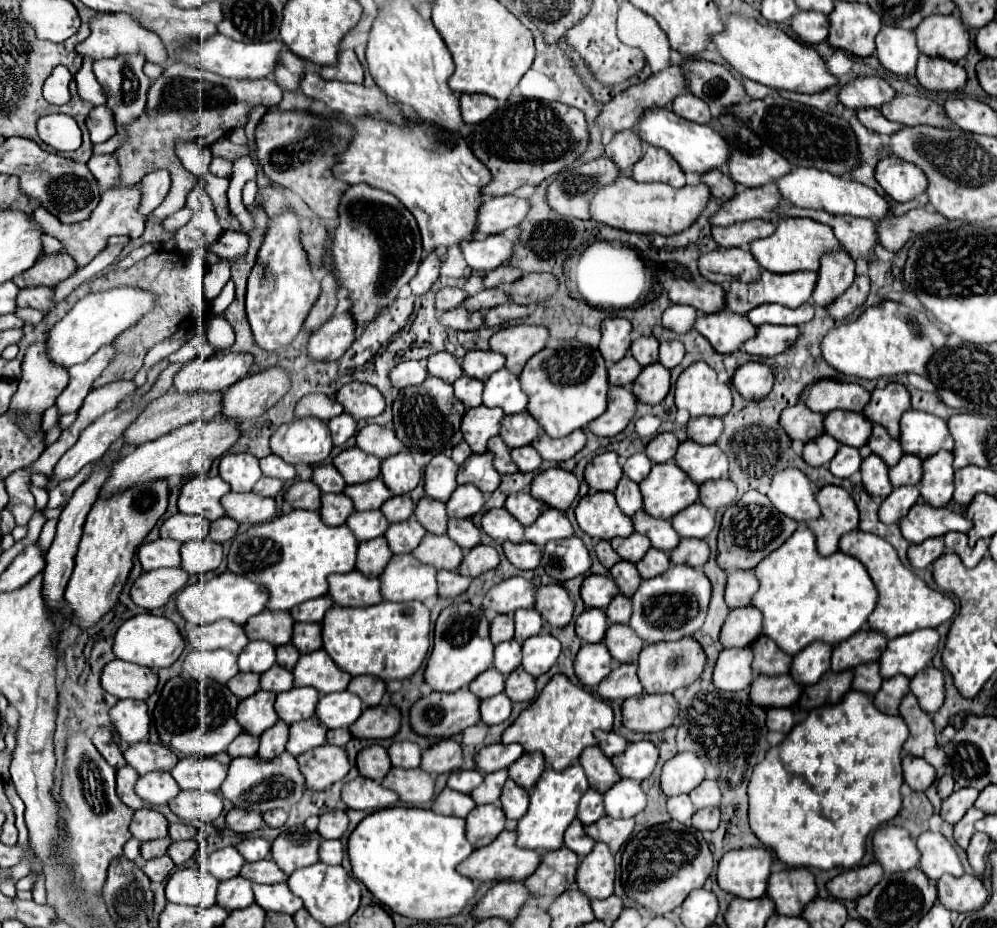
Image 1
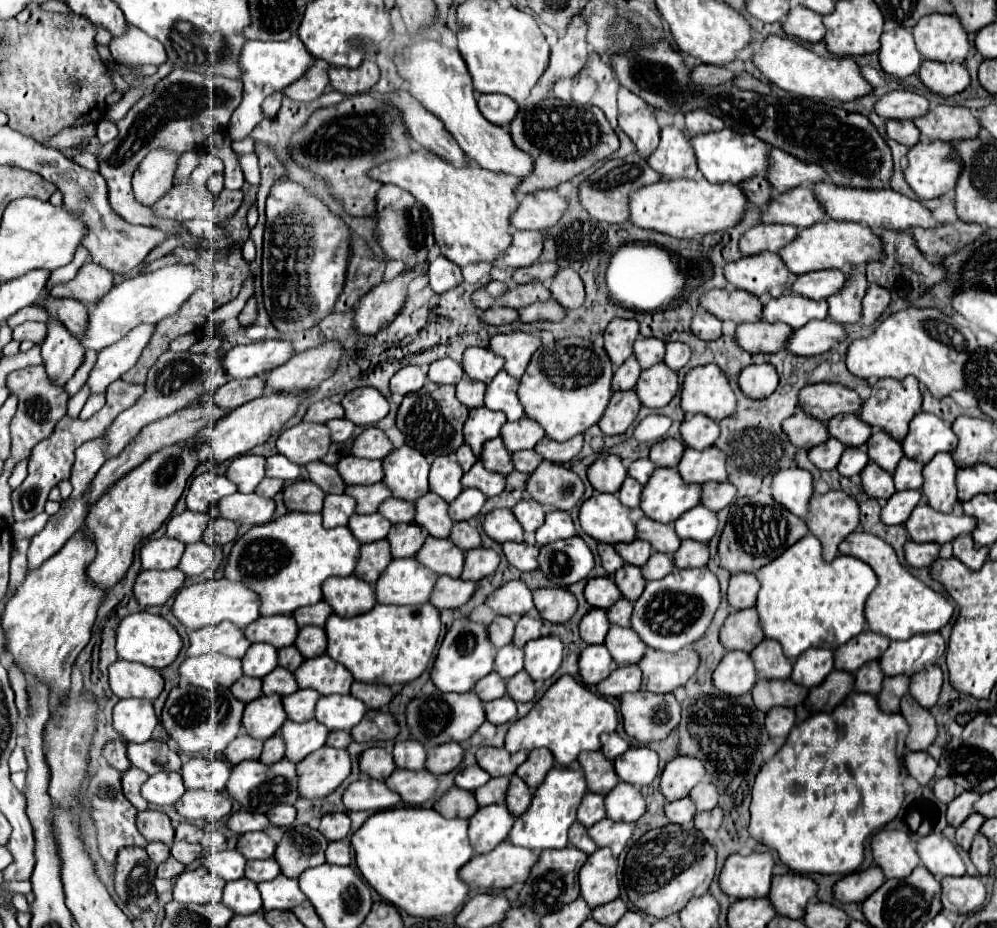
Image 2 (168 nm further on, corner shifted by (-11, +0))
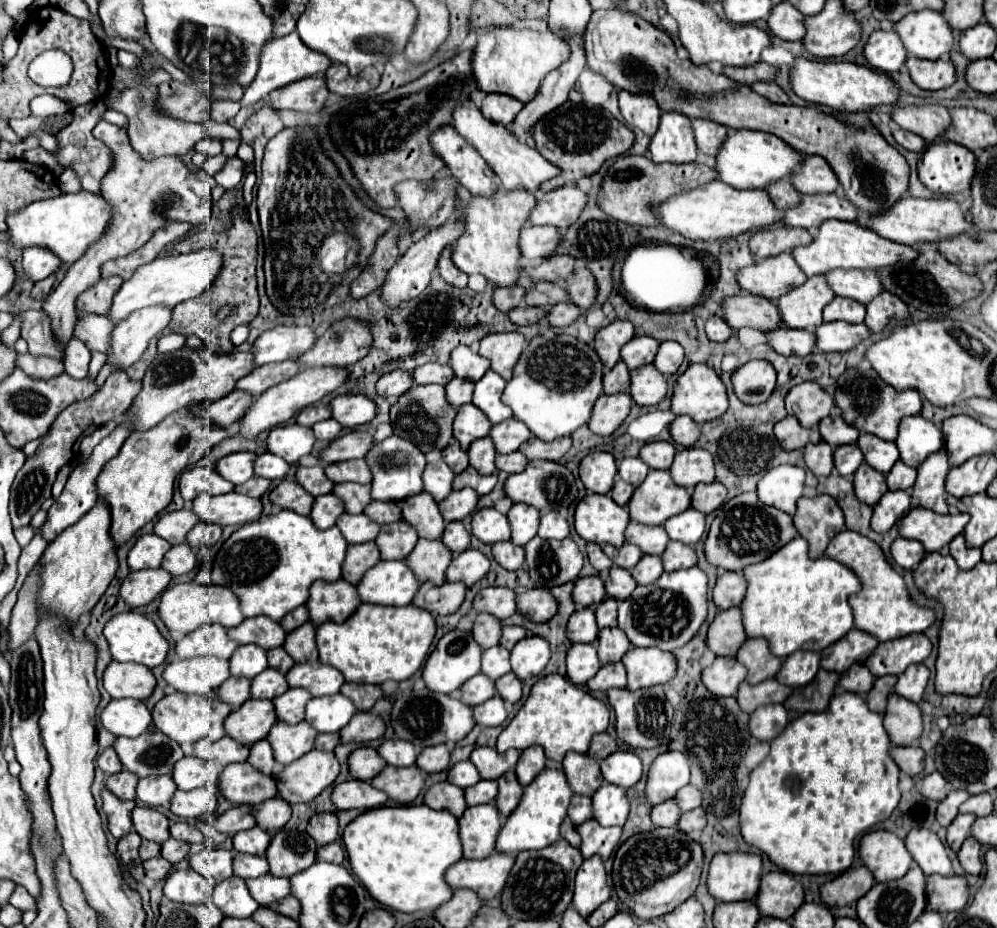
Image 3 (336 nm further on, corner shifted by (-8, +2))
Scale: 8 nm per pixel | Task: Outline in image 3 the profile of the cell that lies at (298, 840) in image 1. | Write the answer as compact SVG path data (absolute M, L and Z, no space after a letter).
M280 830L272 838L266 860L272 876L290 878L316 862L316 842L300 830Z

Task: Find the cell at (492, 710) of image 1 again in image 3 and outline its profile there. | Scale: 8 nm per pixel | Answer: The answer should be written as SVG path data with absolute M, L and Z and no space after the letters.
M494 696L492 700L486 700L484 704L478 704L472 710L474 720L480 726L500 726L506 720L506 706L500 696Z

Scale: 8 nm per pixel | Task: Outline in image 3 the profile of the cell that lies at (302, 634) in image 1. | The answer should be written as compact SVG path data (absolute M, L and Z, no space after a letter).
M312 622L302 624L300 628L292 630L286 636L284 650L296 660L296 662L316 662L318 650L316 650L316 628Z

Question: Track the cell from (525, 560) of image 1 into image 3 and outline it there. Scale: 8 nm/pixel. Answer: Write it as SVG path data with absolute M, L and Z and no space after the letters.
M496 542L492 546L494 560L506 570L518 570L524 564L524 548L512 542Z

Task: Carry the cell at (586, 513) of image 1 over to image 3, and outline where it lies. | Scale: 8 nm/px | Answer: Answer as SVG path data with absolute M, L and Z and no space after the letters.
M586 494L574 512L574 528L578 536L600 546L612 544L620 548L624 544L624 530L628 522L628 510L618 506L606 494Z

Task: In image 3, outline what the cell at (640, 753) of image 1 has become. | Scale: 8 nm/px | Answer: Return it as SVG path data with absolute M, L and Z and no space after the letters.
M618 750L612 756L604 758L600 762L600 768L606 782L622 786L622 788L630 788L642 778L642 762L632 752Z

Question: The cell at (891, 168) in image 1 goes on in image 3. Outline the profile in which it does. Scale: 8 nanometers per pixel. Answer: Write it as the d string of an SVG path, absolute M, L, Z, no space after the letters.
M934 140L920 154L918 176L920 182L938 194L966 192L976 172L976 156L950 140Z

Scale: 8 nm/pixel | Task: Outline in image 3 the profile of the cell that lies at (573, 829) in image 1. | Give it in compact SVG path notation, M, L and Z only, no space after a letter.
M564 818L564 824L560 824L560 836L564 838L564 840L568 840L572 846L580 846L580 836L578 836L578 832L576 832L576 826L572 824L572 820L570 818Z

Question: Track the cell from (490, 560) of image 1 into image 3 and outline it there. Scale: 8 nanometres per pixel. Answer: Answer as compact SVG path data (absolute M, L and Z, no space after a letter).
M468 548L452 558L452 564L448 566L448 572L446 572L446 580L464 582L470 588L480 578L486 576L488 568L490 568L490 560L480 550Z

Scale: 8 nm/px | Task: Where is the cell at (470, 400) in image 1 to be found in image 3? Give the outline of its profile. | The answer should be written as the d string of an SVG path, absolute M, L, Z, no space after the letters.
M452 378L450 384L446 386L446 400L454 408L460 408L462 404L468 404L472 400L472 392L474 392L474 384L470 380Z

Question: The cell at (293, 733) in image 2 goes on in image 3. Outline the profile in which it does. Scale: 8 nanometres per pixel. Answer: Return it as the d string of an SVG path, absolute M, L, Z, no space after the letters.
M276 722L266 740L272 744L276 762L286 766L314 748L316 734L318 732L308 722L298 722L292 726L286 722Z

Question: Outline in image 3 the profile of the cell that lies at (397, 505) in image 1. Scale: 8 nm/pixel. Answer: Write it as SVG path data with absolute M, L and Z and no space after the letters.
M370 502L366 508L364 508L364 514L372 520L376 520L378 524L390 524L390 522L396 522L402 518L400 514L400 506L396 502Z

